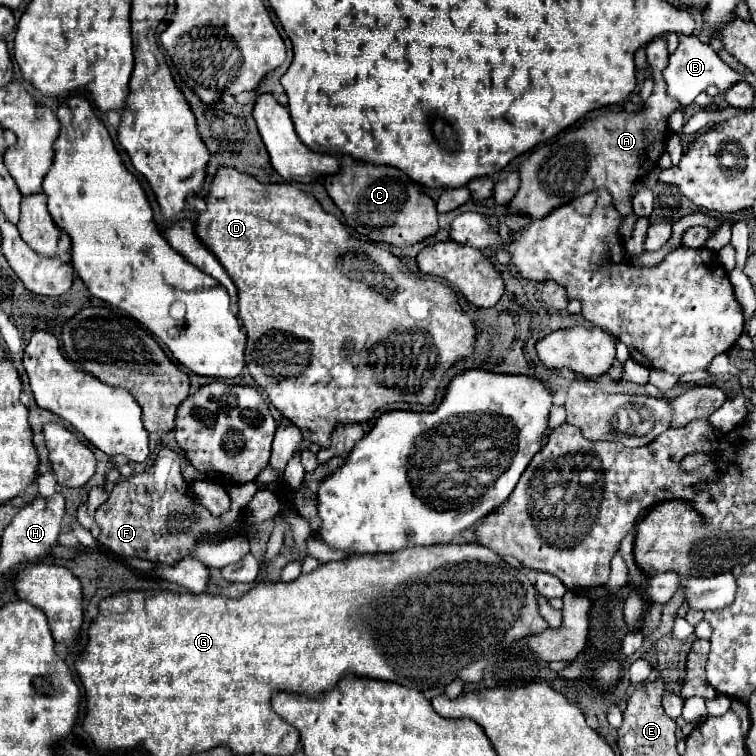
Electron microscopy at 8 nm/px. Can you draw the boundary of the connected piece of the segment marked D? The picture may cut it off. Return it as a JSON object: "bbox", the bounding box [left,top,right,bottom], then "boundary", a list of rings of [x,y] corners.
{"bbox":[196,168,476,446],"boundary":[[[220,168],[214,176],[214,182],[210,186],[208,198],[206,198],[206,212],[198,216],[196,224],[196,234],[198,238],[208,246],[208,250],[220,260],[228,276],[234,280],[238,288],[238,316],[242,318],[244,330],[248,334],[246,350],[244,350],[244,360],[250,376],[254,382],[268,394],[270,402],[280,410],[284,418],[288,418],[294,426],[300,428],[302,436],[308,442],[316,442],[320,446],[328,444],[328,434],[332,432],[334,424],[342,422],[366,422],[374,416],[376,410],[384,410],[392,404],[398,402],[418,402],[418,404],[432,404],[438,394],[446,388],[446,372],[448,368],[464,358],[472,350],[472,340],[476,336],[476,328],[472,320],[462,312],[458,306],[456,294],[450,286],[438,282],[438,280],[426,280],[418,278],[408,270],[408,266],[384,250],[382,246],[358,240],[346,232],[346,228],[338,222],[334,214],[328,214],[322,210],[318,200],[302,190],[298,190],[294,184],[262,184],[256,178],[242,174],[234,168]]]}

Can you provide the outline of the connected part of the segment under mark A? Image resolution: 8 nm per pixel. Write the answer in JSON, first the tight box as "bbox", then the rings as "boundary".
{"bbox":[510,36,684,218],"boundary":[[[662,36],[646,44],[646,58],[654,76],[654,90],[644,106],[638,112],[618,112],[612,116],[612,120],[608,114],[596,120],[586,120],[582,126],[566,128],[546,144],[532,150],[520,164],[522,184],[510,202],[512,212],[526,212],[532,218],[540,218],[546,216],[552,208],[574,200],[576,196],[596,188],[608,188],[616,210],[622,216],[632,214],[630,188],[658,166],[656,162],[666,150],[670,114],[676,110],[684,112],[684,106],[678,100],[672,100],[666,92],[666,80],[662,72],[668,66],[668,50]]]}

